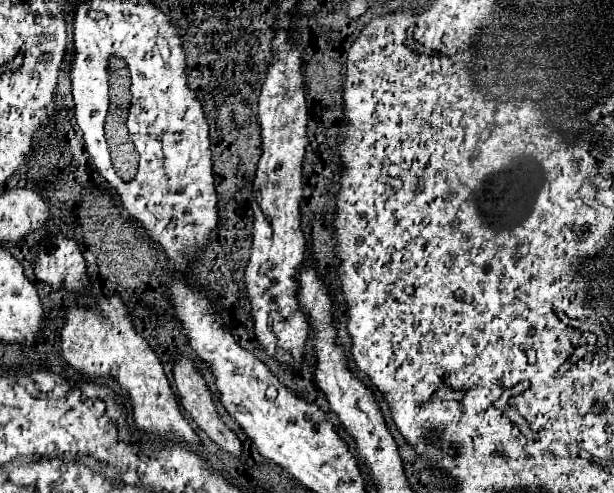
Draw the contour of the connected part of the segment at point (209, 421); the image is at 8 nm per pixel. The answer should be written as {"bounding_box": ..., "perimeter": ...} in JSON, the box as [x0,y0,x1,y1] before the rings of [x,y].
{"bounding_box":[174,358,242,458],"perimeter":[[[180,358],[174,364],[174,382],[180,394],[180,404],[192,416],[192,420],[208,434],[212,442],[216,442],[226,454],[232,458],[242,458],[242,444],[238,436],[218,418],[216,408],[212,404],[210,392],[196,372],[194,362],[188,358]]]}

